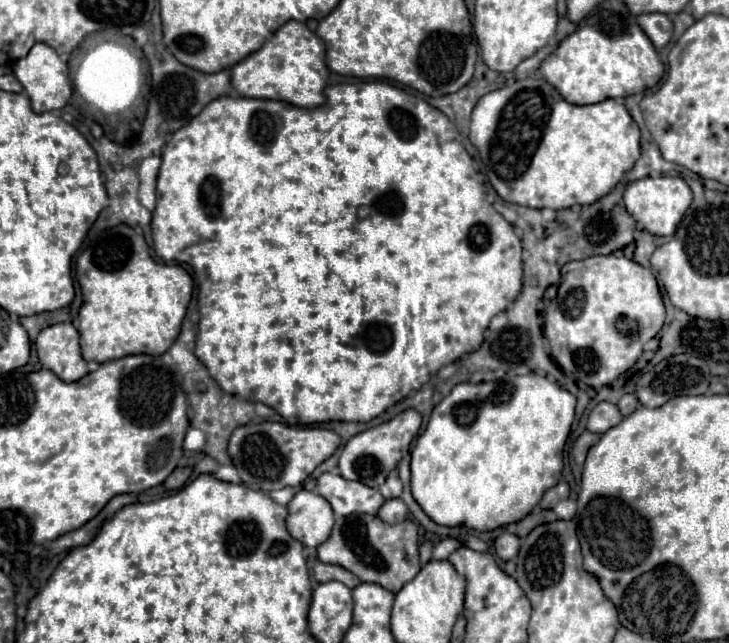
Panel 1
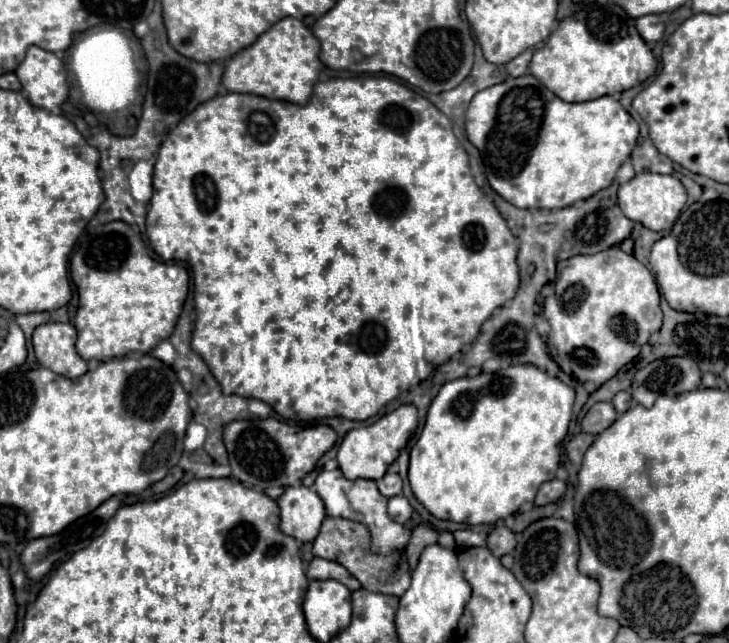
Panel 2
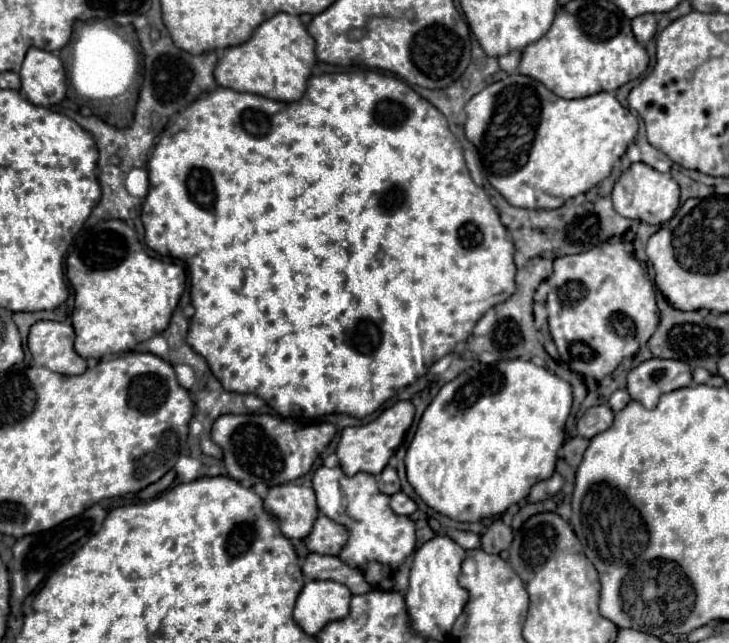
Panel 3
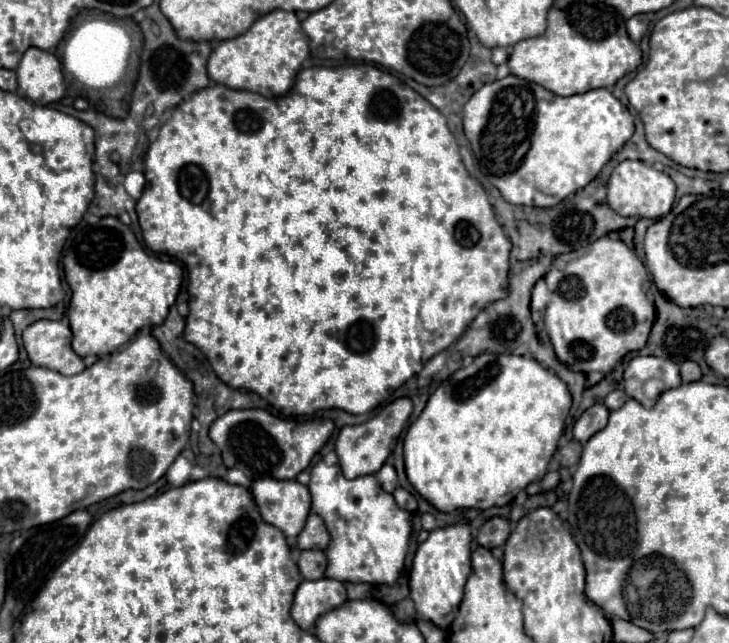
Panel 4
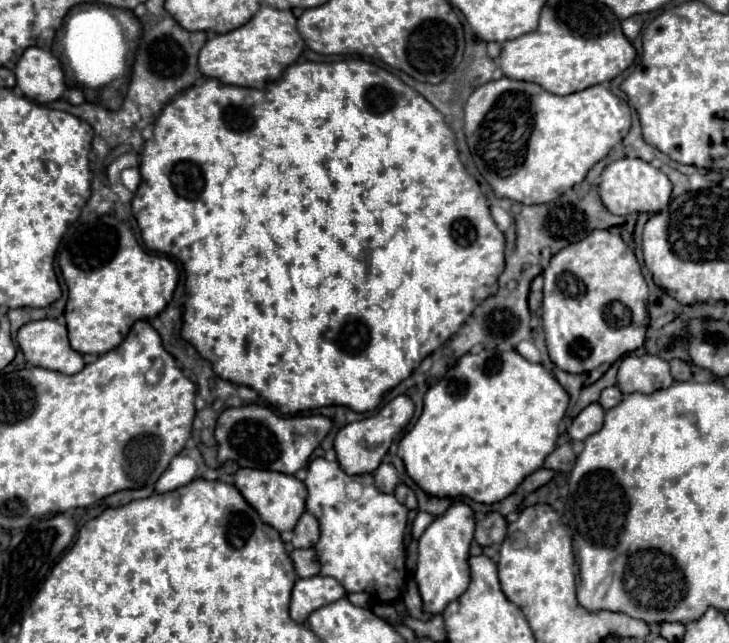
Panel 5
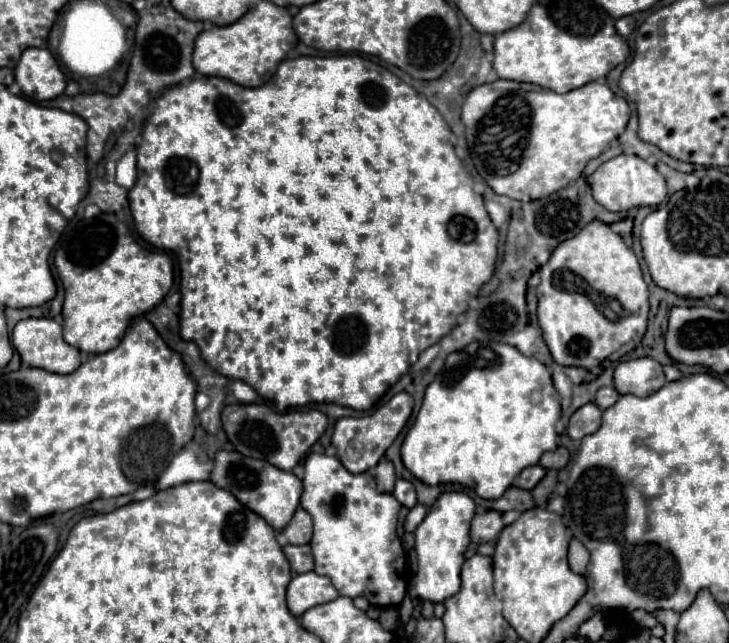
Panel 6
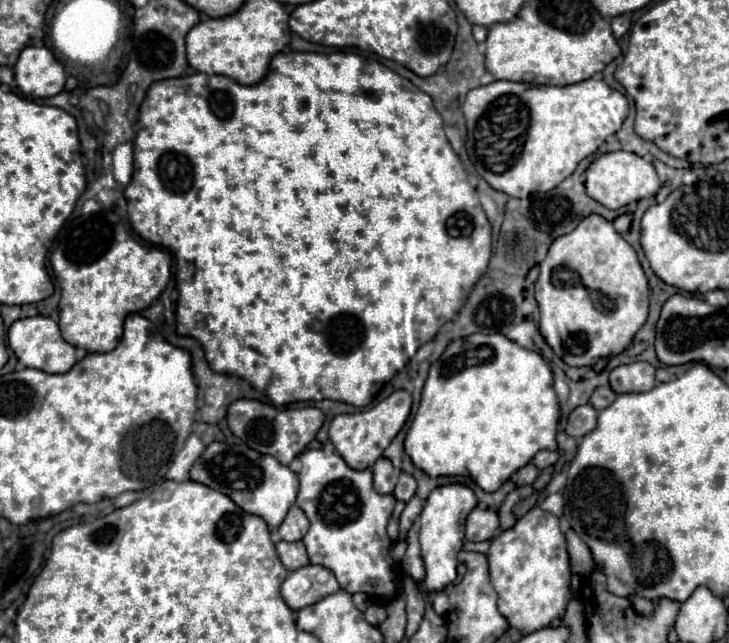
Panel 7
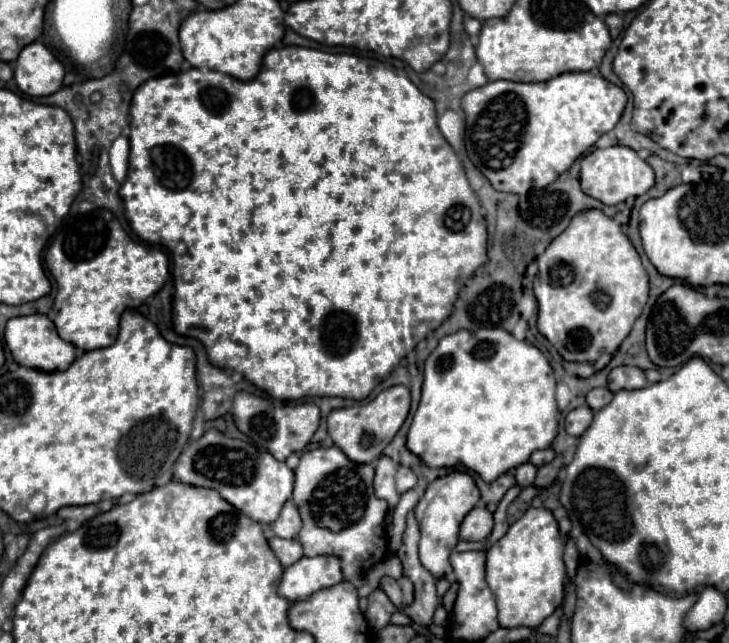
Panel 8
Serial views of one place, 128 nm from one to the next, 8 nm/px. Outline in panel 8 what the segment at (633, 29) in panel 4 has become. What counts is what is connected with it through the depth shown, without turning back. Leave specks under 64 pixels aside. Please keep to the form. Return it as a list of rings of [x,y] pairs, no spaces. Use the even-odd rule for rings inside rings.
[[[608,14],[608,16],[604,16],[604,22],[606,22],[612,38],[618,38],[620,32],[624,30],[624,22],[622,22],[622,18],[620,18],[618,14]]]

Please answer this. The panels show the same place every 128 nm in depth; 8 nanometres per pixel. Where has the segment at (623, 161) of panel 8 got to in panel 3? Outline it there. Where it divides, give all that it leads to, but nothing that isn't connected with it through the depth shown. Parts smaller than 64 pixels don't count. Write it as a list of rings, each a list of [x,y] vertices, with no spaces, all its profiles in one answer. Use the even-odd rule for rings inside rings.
[[[636,162],[616,182],[612,190],[612,202],[614,202],[616,212],[624,218],[634,218],[646,224],[664,226],[680,206],[680,186],[670,174],[662,174],[650,168],[648,164]]]

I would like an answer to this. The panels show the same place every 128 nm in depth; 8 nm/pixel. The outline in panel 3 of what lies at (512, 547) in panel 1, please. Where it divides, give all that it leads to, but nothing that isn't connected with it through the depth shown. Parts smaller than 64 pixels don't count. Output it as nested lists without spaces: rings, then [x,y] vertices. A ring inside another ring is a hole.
[[[496,520],[484,534],[482,534],[482,548],[488,554],[500,554],[502,550],[508,550],[514,540],[512,528],[506,526],[502,520]]]

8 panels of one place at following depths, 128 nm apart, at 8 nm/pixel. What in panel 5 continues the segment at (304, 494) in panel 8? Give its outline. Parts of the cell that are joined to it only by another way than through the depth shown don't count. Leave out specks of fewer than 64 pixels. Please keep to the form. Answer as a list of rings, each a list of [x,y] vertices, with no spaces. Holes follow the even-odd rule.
[[[316,458],[308,466],[308,478],[304,480],[308,488],[306,510],[312,512],[320,522],[320,540],[316,544],[320,574],[340,580],[346,592],[368,592],[382,602],[394,602],[400,596],[404,584],[404,530],[408,520],[408,508],[400,504],[392,494],[384,494],[374,486],[372,474],[348,476],[342,472],[338,462],[328,462],[326,458]]]

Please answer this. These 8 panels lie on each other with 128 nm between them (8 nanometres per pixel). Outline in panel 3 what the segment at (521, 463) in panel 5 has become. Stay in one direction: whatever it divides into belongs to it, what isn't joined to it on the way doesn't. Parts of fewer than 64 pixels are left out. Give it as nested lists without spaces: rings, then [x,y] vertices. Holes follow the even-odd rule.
[[[504,360],[504,362],[496,362],[490,366],[482,366],[476,364],[472,370],[462,372],[460,376],[456,376],[452,382],[444,384],[440,388],[440,392],[436,394],[436,398],[430,402],[430,406],[426,408],[426,412],[422,414],[422,420],[418,424],[418,430],[414,434],[412,444],[408,446],[406,452],[406,472],[408,472],[408,482],[412,484],[414,492],[438,514],[444,514],[452,520],[458,522],[478,522],[482,518],[490,518],[496,514],[506,512],[512,504],[518,504],[520,500],[524,500],[530,494],[530,488],[536,482],[542,482],[546,478],[550,478],[554,474],[556,468],[556,458],[558,458],[558,448],[564,442],[564,426],[566,426],[566,418],[570,414],[572,408],[572,388],[566,380],[562,380],[560,376],[552,374],[546,368],[540,368],[532,362],[524,362],[524,360]]]

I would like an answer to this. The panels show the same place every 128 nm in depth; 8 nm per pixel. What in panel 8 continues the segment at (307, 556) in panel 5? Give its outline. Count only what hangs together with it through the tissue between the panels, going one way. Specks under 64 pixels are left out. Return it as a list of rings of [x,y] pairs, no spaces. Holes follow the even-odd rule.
[[[274,536],[274,538],[270,538],[268,542],[270,542],[270,548],[274,550],[274,554],[278,556],[278,560],[282,562],[284,568],[292,566],[294,562],[298,562],[298,560],[304,556],[302,544],[300,544],[298,540],[284,540],[284,538]]]

